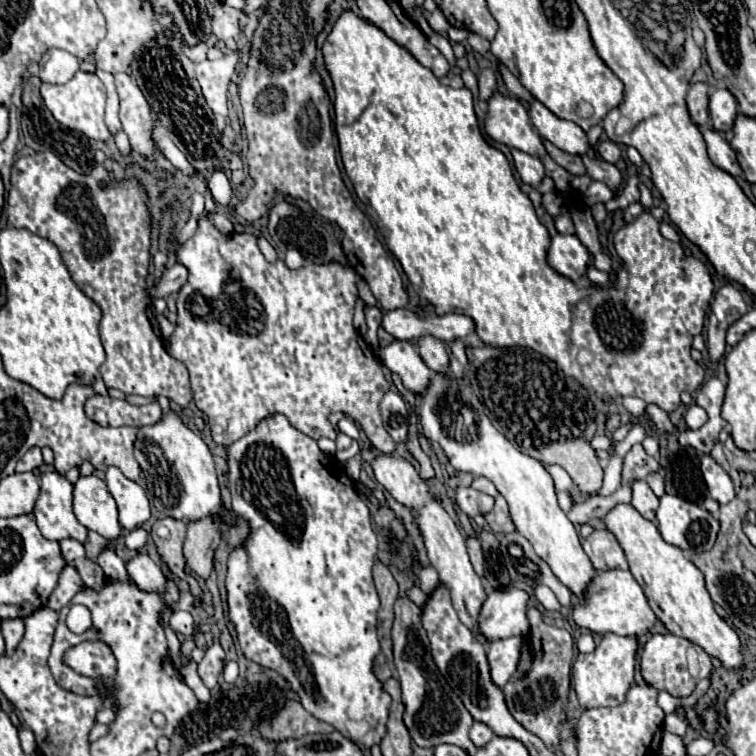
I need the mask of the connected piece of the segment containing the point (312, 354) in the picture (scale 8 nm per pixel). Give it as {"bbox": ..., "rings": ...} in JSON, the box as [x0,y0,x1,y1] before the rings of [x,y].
{"bbox":[166,213,396,453],"rings":[[[206,213],[204,217],[200,217],[198,221],[198,227],[196,227],[196,233],[194,237],[190,237],[186,243],[176,243],[176,259],[178,263],[182,263],[186,269],[188,269],[188,281],[182,285],[182,289],[178,291],[178,297],[176,297],[176,307],[178,307],[178,323],[176,323],[176,329],[174,333],[166,339],[168,343],[168,353],[182,361],[186,365],[186,369],[190,371],[190,381],[192,381],[192,393],[194,393],[194,403],[196,407],[206,415],[206,421],[208,421],[208,427],[210,427],[210,433],[212,433],[212,439],[214,443],[218,445],[232,445],[234,441],[238,441],[240,437],[244,437],[250,429],[254,429],[254,425],[258,421],[262,421],[262,417],[268,417],[272,413],[284,413],[290,423],[306,433],[308,437],[312,439],[320,439],[320,437],[328,437],[328,439],[334,439],[334,429],[328,421],[328,415],[334,413],[334,411],[344,411],[346,415],[350,415],[356,423],[362,425],[366,437],[372,441],[372,445],[380,451],[380,453],[392,453],[396,443],[394,439],[388,435],[388,431],[382,427],[382,417],[380,417],[380,401],[384,397],[384,393],[390,389],[390,383],[386,381],[384,377],[384,371],[382,371],[382,363],[376,359],[376,355],[368,349],[366,341],[360,337],[360,333],[354,329],[352,325],[352,317],[354,317],[354,305],[356,305],[356,299],[358,299],[358,291],[356,291],[356,281],[358,281],[358,275],[348,269],[348,267],[342,267],[340,263],[330,263],[330,265],[314,265],[314,263],[306,263],[302,265],[300,269],[288,269],[284,265],[284,261],[278,261],[278,263],[268,263],[258,247],[258,237],[256,235],[250,235],[250,233],[232,233],[232,235],[222,235],[214,223],[212,223],[212,217],[214,213]]]}

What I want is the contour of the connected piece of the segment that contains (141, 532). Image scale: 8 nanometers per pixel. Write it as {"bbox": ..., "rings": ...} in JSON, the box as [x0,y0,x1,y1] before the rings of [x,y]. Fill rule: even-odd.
{"bbox":[124,527,148,550],"rings":[[[142,527],[134,529],[126,534],[124,539],[125,546],[130,550],[140,549],[147,542],[148,536],[148,532]]]}

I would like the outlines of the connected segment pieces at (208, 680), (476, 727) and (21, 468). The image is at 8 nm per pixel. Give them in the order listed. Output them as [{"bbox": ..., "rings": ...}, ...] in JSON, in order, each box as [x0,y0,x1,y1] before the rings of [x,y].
[{"bbox":[204,645,224,689],"rings":[[[210,645],[210,659],[204,659],[204,683],[210,689],[216,685],[222,667],[224,667],[224,649],[222,649],[222,645]]]},{"bbox":[470,723,494,747],"rings":[[[474,723],[472,729],[470,729],[470,739],[472,739],[472,743],[476,747],[484,747],[492,737],[494,737],[492,729],[488,725],[484,725],[484,723]]]},{"bbox":[16,447,44,473],"rings":[[[32,447],[26,451],[26,455],[18,461],[16,465],[16,473],[24,473],[24,471],[36,471],[44,465],[44,459],[42,459],[42,451],[40,447]]]}]

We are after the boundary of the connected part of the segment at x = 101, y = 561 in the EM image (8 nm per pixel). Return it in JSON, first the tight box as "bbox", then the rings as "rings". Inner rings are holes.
{"bbox":[98,547,130,579],"rings":[[[112,547],[102,549],[102,553],[98,555],[98,565],[102,567],[102,571],[108,579],[122,579],[122,577],[130,579],[128,571],[124,567],[124,561],[116,555],[116,551]]]}

